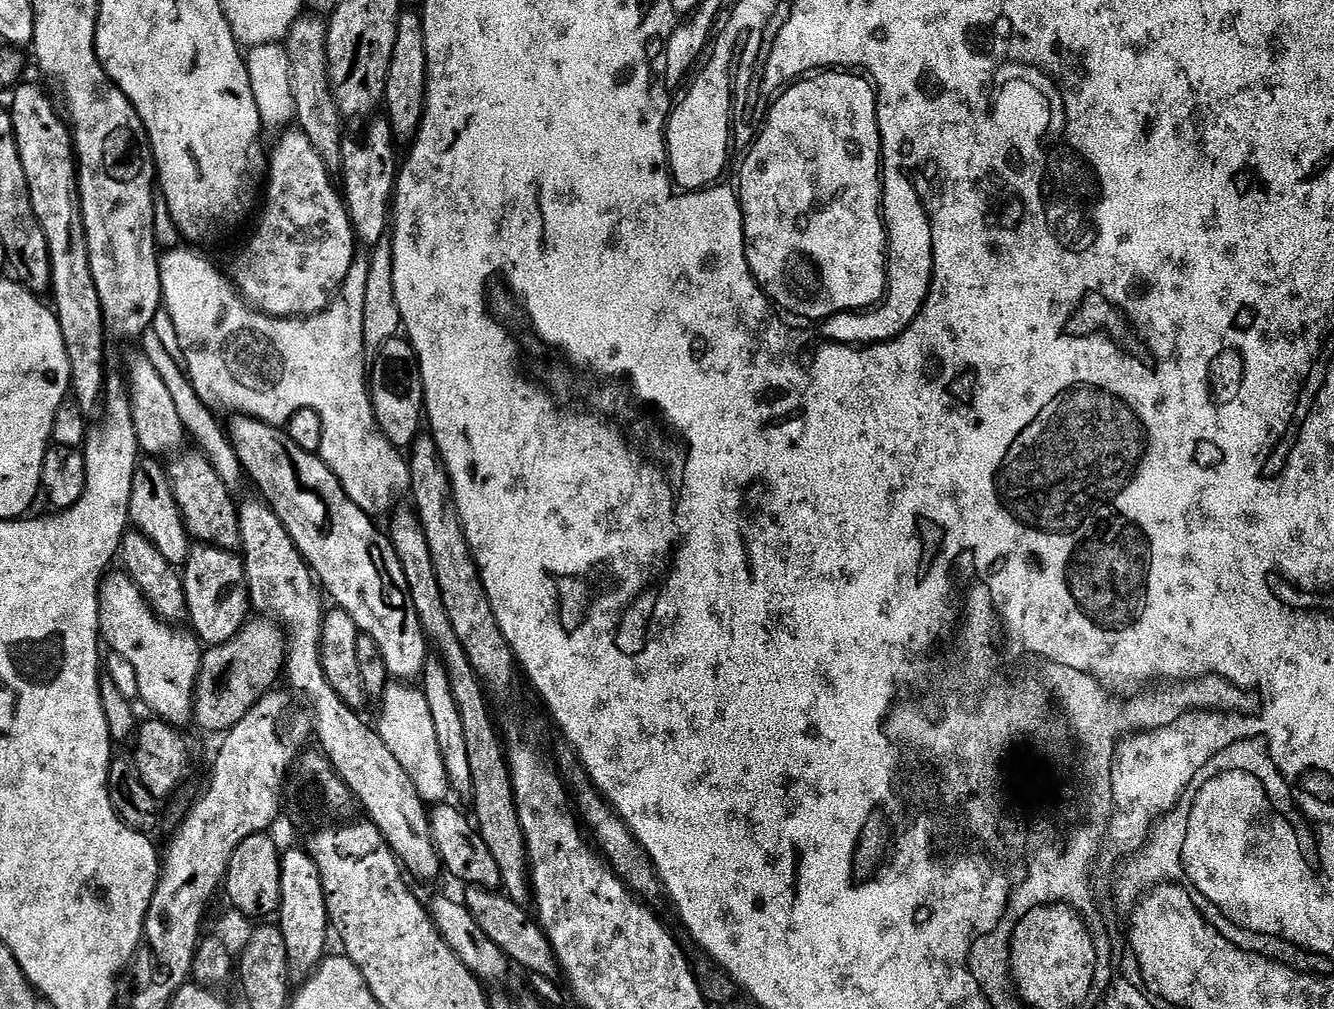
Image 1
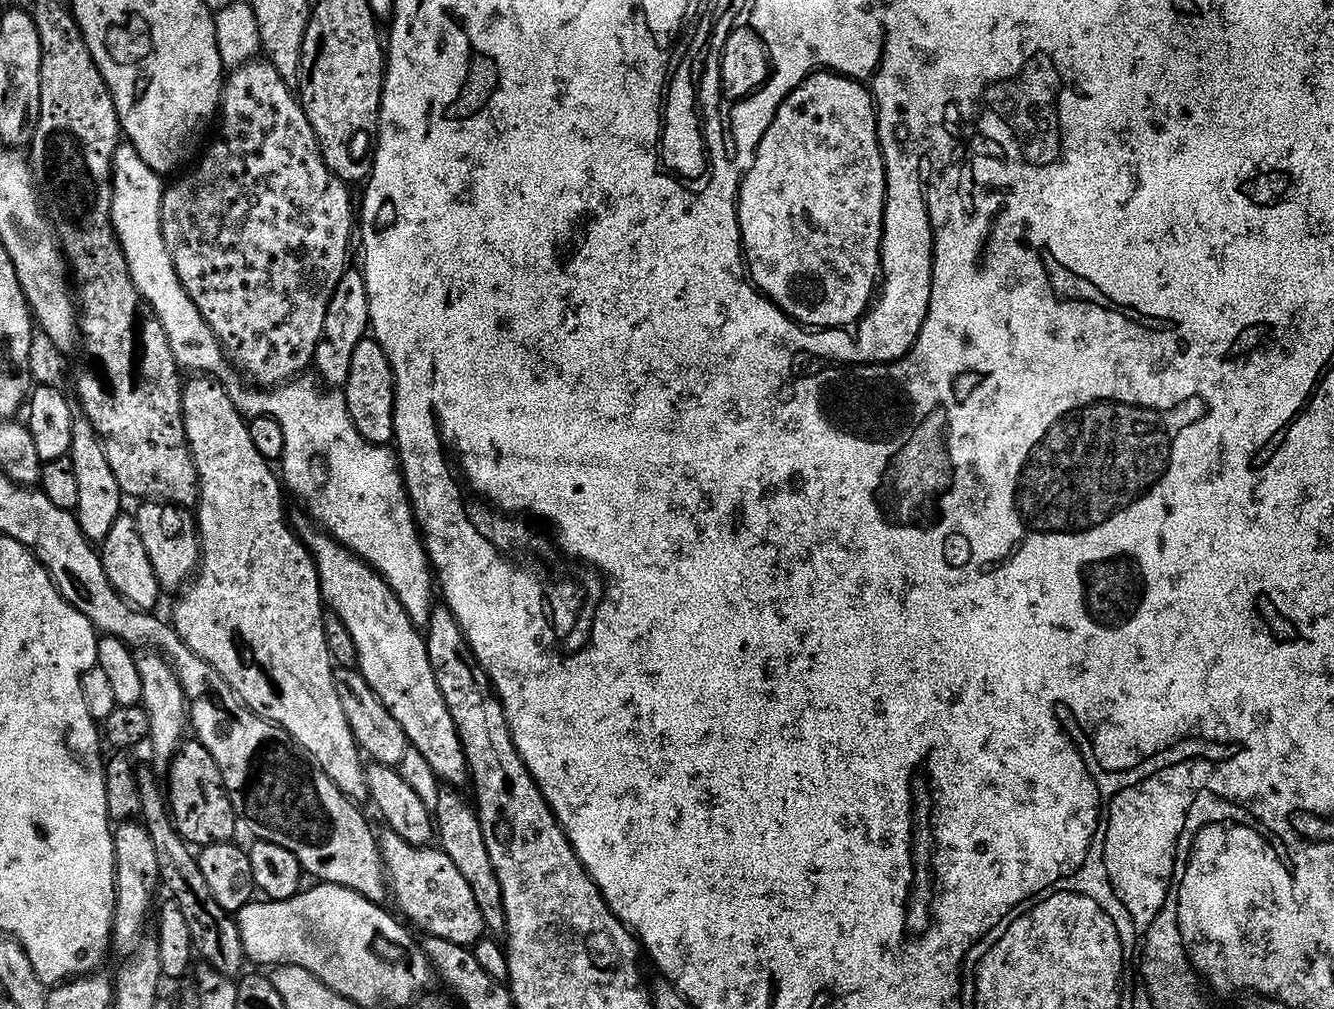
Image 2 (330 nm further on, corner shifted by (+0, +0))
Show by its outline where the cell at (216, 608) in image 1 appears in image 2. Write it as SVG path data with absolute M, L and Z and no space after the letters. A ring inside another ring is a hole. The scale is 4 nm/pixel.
M144 502L140 505L141 508L135 509L134 512L136 525L142 534L146 554L150 554L150 562L154 566L154 574L158 578L161 589L165 593L176 592L180 587L183 589L193 579L202 559L198 524L193 513L191 516L188 513L191 511L180 506L169 506L164 502Z

